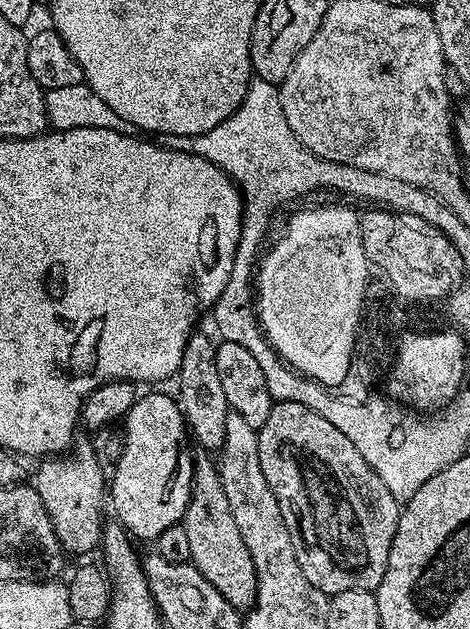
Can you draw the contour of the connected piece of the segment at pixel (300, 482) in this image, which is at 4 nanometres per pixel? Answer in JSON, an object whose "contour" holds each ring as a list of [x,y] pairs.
{"contour":[[[279,399],[272,402],[265,425],[257,428],[259,440],[257,453],[261,453],[261,473],[281,505],[281,517],[285,517],[285,529],[293,537],[293,549],[297,553],[297,565],[305,573],[309,585],[330,597],[349,589],[374,591],[385,577],[389,565],[389,549],[399,524],[400,500],[389,493],[389,485],[381,481],[379,474],[357,453],[357,448],[341,429],[325,421],[321,413],[313,413],[309,405],[297,401]]]}

